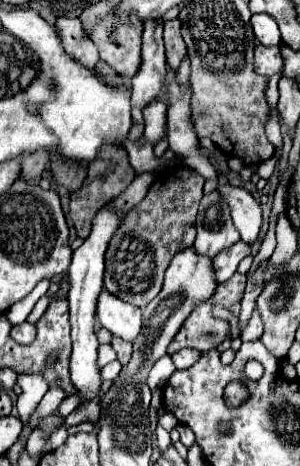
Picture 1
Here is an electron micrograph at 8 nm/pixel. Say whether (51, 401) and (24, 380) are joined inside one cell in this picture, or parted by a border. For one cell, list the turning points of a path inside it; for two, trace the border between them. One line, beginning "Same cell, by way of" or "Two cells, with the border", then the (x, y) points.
Two cells, with the border (32, 430), (28, 426), (29, 417), (35, 412), (37, 405), (39, 405), (45, 393), (51, 387)

